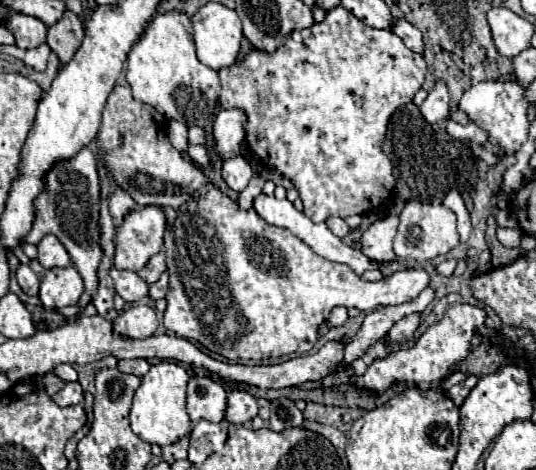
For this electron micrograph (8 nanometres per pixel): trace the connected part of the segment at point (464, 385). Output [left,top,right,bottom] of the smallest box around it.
[447,375,477,407]

